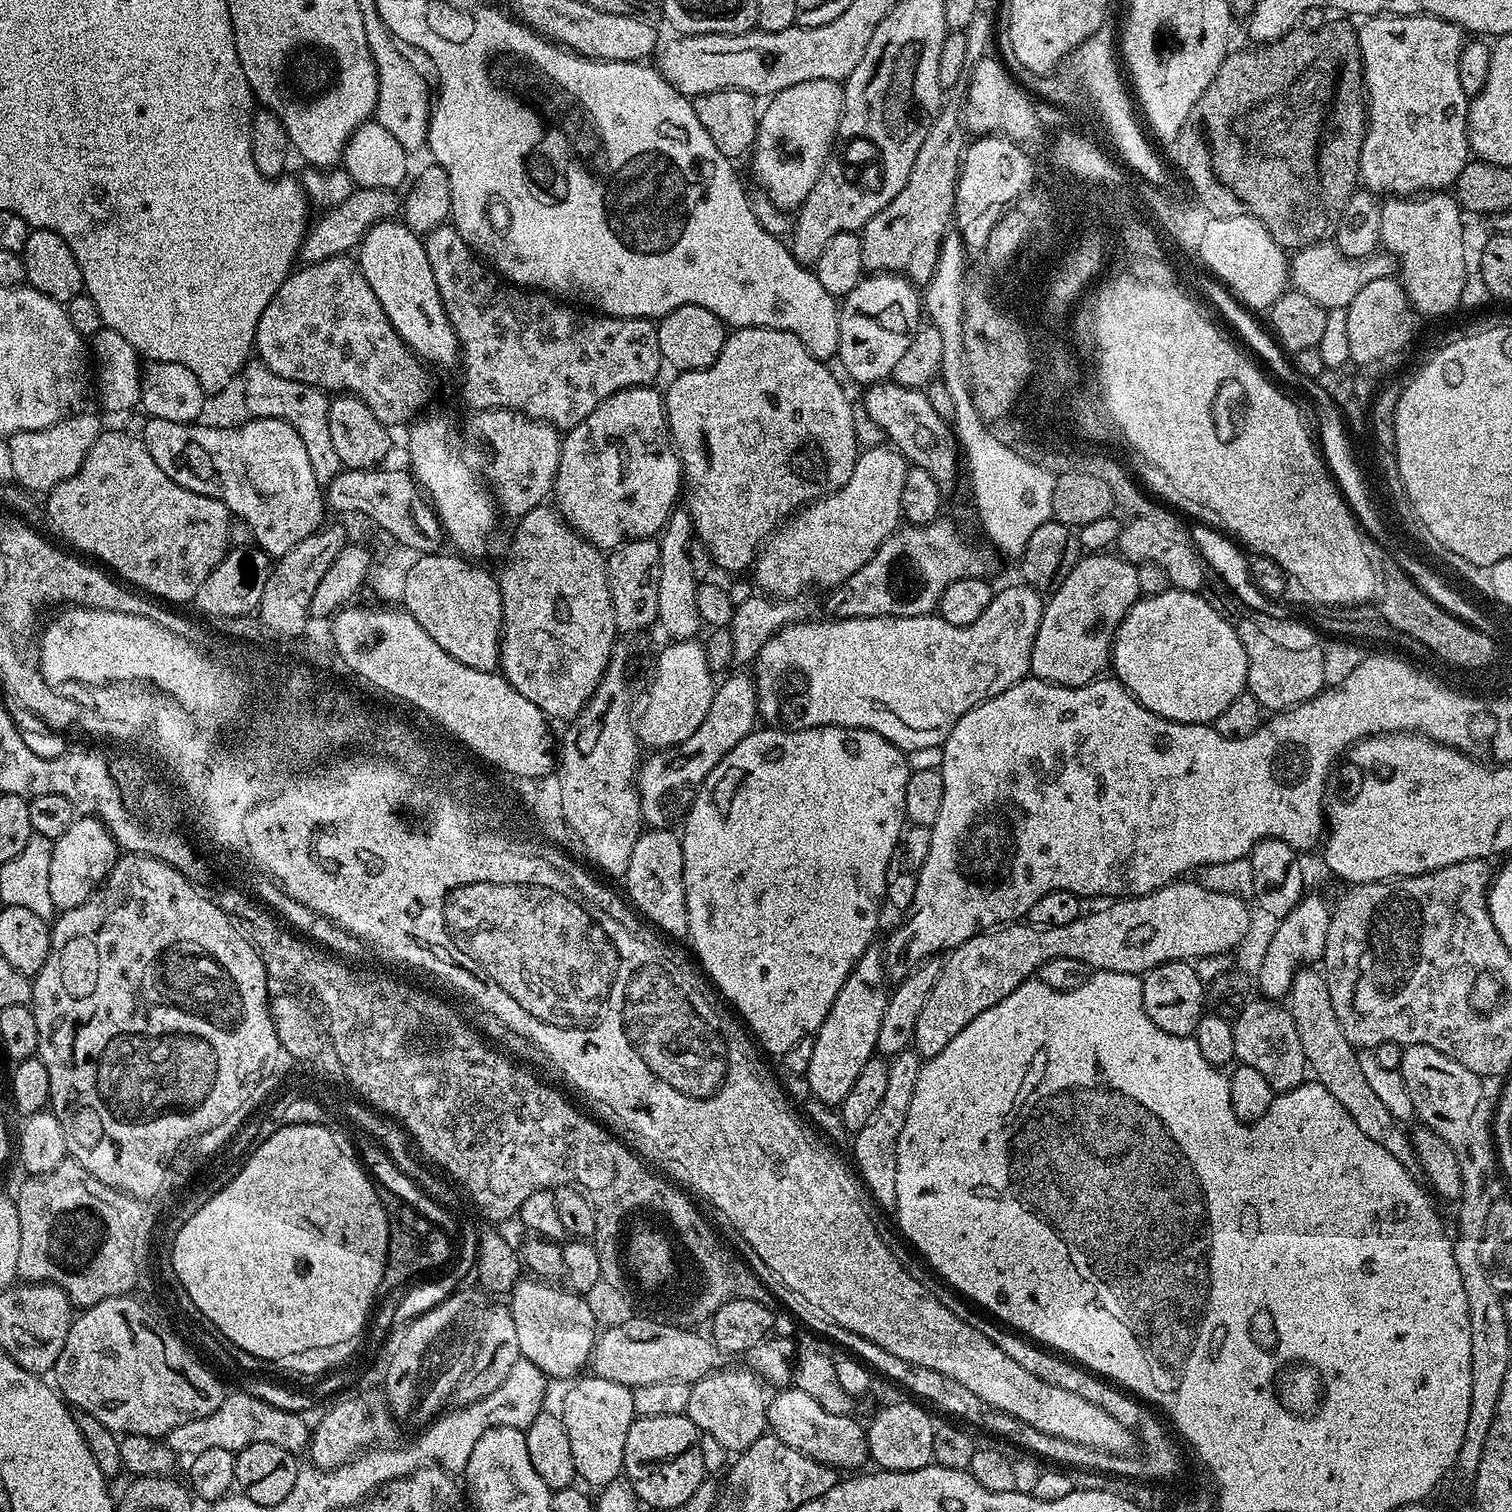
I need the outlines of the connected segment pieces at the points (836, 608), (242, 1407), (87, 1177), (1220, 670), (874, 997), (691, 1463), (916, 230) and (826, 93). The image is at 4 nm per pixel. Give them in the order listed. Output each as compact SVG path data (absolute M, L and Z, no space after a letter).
M941 518L929 524L908 524L896 529L892 535L878 546L874 558L862 566L862 570L854 570L846 582L831 589L824 600L824 608L829 617L845 620L846 618L874 618L875 616L926 616L937 611L942 590L950 586L950 582L958 582L958 578L982 576L992 578L996 567L1002 563L996 548L980 544L971 544L947 518Z
M245 1390L229 1391L224 1397L222 1406L214 1410L214 1414L206 1414L206 1418L194 1418L194 1422L182 1422L182 1426L174 1426L166 1437L171 1452L180 1458L191 1458L202 1454L202 1450L221 1449L240 1452L254 1442L274 1442L274 1446L282 1446L282 1450L300 1454L307 1449L310 1439L310 1424L298 1412L282 1409L262 1398L251 1396Z
M65 1158L46 1174L29 1175L14 1192L22 1246L18 1246L17 1277L24 1282L47 1282L64 1289L77 1309L83 1310L102 1302L113 1293L132 1284L136 1244L131 1239L132 1207L130 1196L98 1182L80 1163Z
M1169 587L1168 591L1162 594L1144 596L1137 600L1136 605L1126 614L1126 618L1116 630L1115 640L1112 641L1110 668L1111 671L1116 671L1113 672L1115 679L1124 685L1124 688L1132 694L1137 702L1146 706L1154 714L1158 714L1167 720L1177 720L1183 724L1208 724L1216 721L1218 714L1222 714L1222 710L1226 710L1226 706L1230 706L1230 702L1234 702L1234 698L1238 698L1238 694L1245 691L1248 683L1246 650L1242 650L1242 642L1238 638L1233 621L1223 620L1220 617L1219 610L1211 608L1202 597L1203 595L1195 592L1182 592L1180 589L1173 587Z
M876 946L867 948L850 970L846 982L842 982L834 1006L830 1006L822 1026L812 1036L814 1054L806 1073L811 1099L839 1106L846 1094L850 1094L850 1086L854 1086L858 1074L862 1074L862 1066L877 1055L878 1026L882 1026L882 1014L890 995L884 984L886 973L881 949Z
M658 1414L658 1418L637 1416L626 1434L625 1476L628 1476L641 1505L666 1510L678 1506L698 1490L706 1478L700 1449L701 1433L685 1414Z
M961 79L949 91L948 96L951 96L951 99L941 105L938 118L926 134L906 186L897 198L861 229L862 262L865 271L874 274L880 271L905 274L918 286L927 284L933 276L941 242L945 233L951 229L955 217L956 186L968 140L963 122L965 95L966 84Z
M839 80L798 82L798 86L790 86L777 92L765 104L768 105L763 105L756 142L750 153L752 172L756 175L757 182L764 184L763 191L777 208L796 210L804 203L810 190L814 190L814 182L818 182L829 156L832 155L832 145L836 142L836 131L844 109L844 89Z

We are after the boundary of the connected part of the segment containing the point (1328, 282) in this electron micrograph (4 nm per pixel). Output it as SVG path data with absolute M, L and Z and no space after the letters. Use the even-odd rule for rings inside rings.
M1332 242L1312 244L1307 248L1301 248L1290 260L1291 287L1295 291L1306 294L1306 298L1314 298L1314 302L1318 302L1327 309L1347 308L1350 302L1354 302L1354 294L1358 294L1358 290L1362 290L1362 286L1366 286L1366 282L1374 282L1378 278L1386 278L1387 276L1395 277L1397 272L1396 257L1390 252L1377 250L1370 253L1369 256L1343 256L1337 250L1335 243Z

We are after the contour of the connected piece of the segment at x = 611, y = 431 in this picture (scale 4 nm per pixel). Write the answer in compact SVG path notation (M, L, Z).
M652 386L643 388L627 388L602 402L578 426L567 429L563 437L564 445L562 446L562 458L558 462L558 474L556 475L556 487L554 489L554 504L561 516L564 517L565 523L586 537L590 543L596 545L601 550L611 550L620 547L628 540L643 540L652 538L663 529L668 523L669 516L672 515L677 507L676 495L682 492L682 473L680 471L680 457L676 454L676 446L672 443L672 431L668 428L668 415L664 409L664 398L659 391Z

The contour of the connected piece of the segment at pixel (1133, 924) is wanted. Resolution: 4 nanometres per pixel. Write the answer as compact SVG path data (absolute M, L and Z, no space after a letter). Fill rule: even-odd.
M1181 878L1172 881L1171 884L1162 886L1157 892L1151 892L1145 896L1130 896L1127 898L1116 898L1105 908L1100 908L1097 912L1085 911L1074 922L1070 922L1070 926L1054 926L1054 930L1038 930L1031 928L1026 922L1009 922L1003 926L997 926L987 932L970 938L966 942L962 942L958 947L951 949L947 953L948 961L943 961L940 973L938 974L938 982L934 982L934 990L930 990L930 994L926 998L926 1006L922 1006L922 1014L918 1014L918 1026L916 1027L916 1038L914 1041L915 1051L919 1052L921 1057L931 1058L937 1056L939 1052L949 1044L955 1036L958 1035L966 1026L970 1026L970 1022L974 1022L974 1018L978 1018L978 1014L982 1014L986 1010L990 1010L998 1002L1002 1002L1002 998L1006 998L1013 992L1019 984L1025 980L1035 977L1037 970L1046 962L1050 962L1050 958L1078 958L1078 962L1088 965L1089 969L1099 970L1102 972L1135 972L1143 974L1156 968L1160 964L1165 964L1167 960L1186 960L1195 962L1201 956L1212 956L1220 954L1228 954L1237 949L1242 942L1244 935L1248 930L1248 919L1250 908L1243 904L1236 896L1231 896L1228 892L1207 892L1200 884L1191 884L1191 879Z

